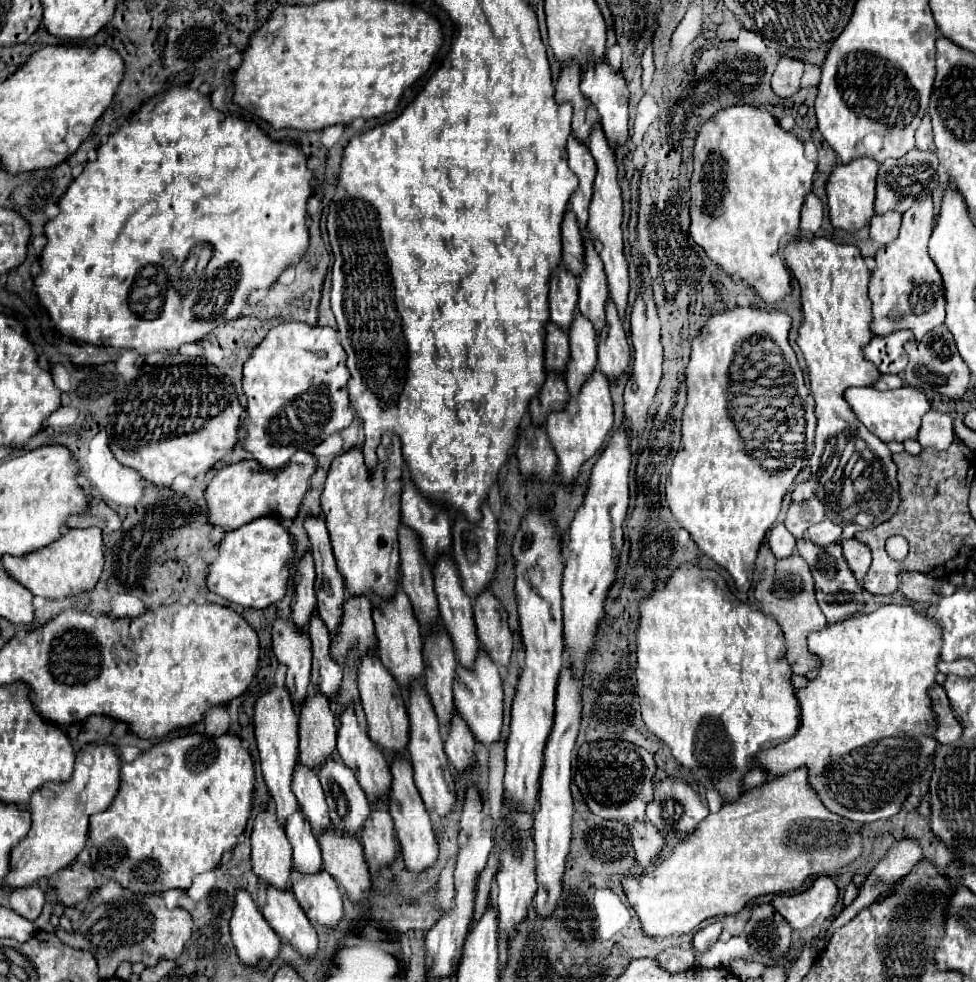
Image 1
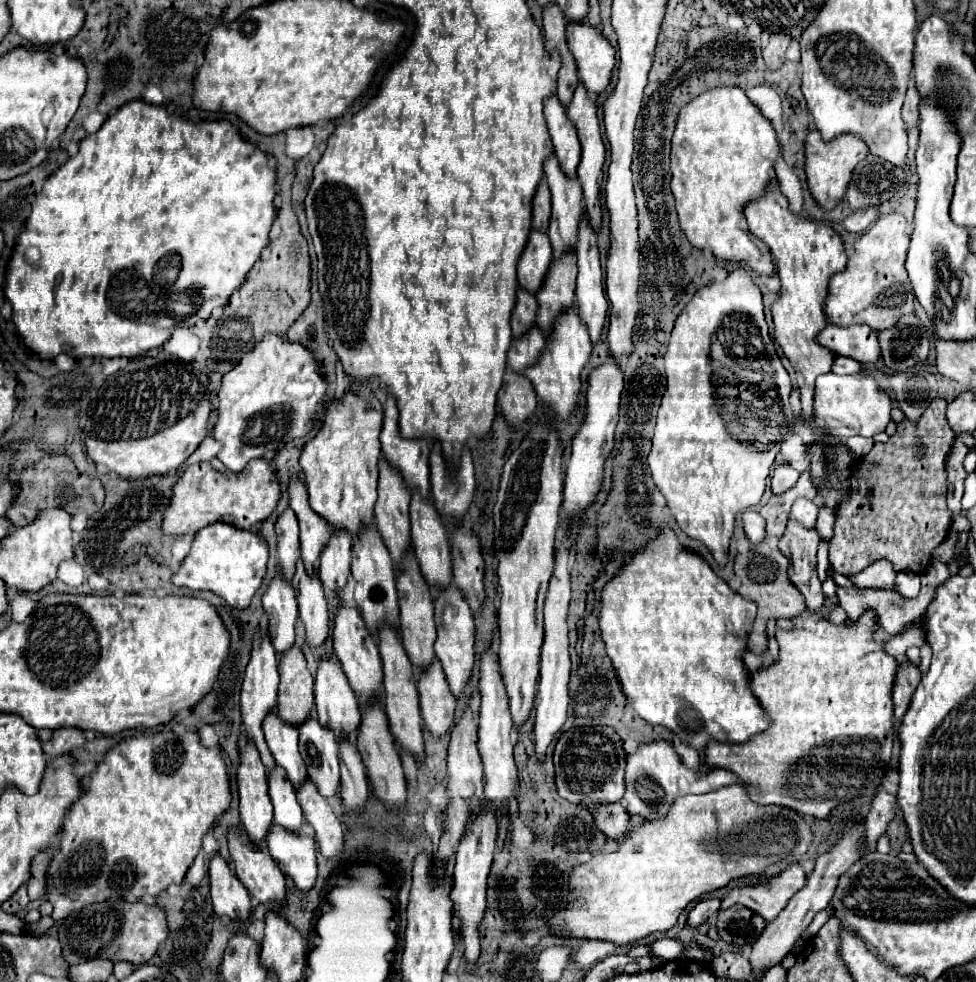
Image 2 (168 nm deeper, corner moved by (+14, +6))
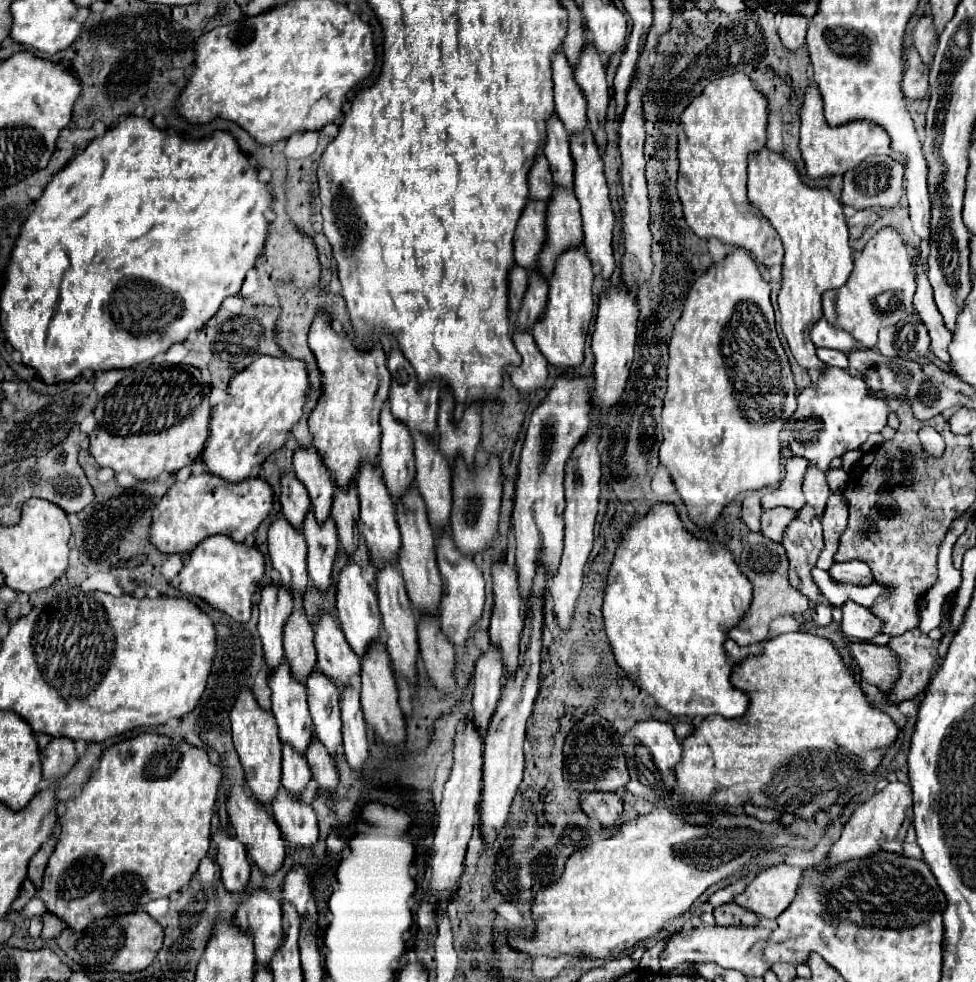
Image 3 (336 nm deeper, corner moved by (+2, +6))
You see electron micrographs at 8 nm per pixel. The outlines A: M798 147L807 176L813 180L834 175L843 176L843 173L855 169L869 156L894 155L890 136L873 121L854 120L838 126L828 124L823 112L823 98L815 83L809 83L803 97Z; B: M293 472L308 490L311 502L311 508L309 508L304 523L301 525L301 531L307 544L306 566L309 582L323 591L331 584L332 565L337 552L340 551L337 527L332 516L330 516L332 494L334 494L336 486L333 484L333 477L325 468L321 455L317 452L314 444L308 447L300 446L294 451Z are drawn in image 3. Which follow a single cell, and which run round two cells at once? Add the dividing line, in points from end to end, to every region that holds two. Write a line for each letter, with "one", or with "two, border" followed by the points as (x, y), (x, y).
A: one
B: two, border (312, 507), (312, 512), (319, 521), (321, 522), (329, 516)

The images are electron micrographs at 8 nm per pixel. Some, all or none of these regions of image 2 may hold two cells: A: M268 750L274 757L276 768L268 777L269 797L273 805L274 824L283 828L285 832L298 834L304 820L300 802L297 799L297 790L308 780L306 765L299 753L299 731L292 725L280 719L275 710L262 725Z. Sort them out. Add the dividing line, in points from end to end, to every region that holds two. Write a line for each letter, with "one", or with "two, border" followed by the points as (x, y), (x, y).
A: two, border (276, 766), (278, 765), (283, 769), (289, 782), (297, 789)

